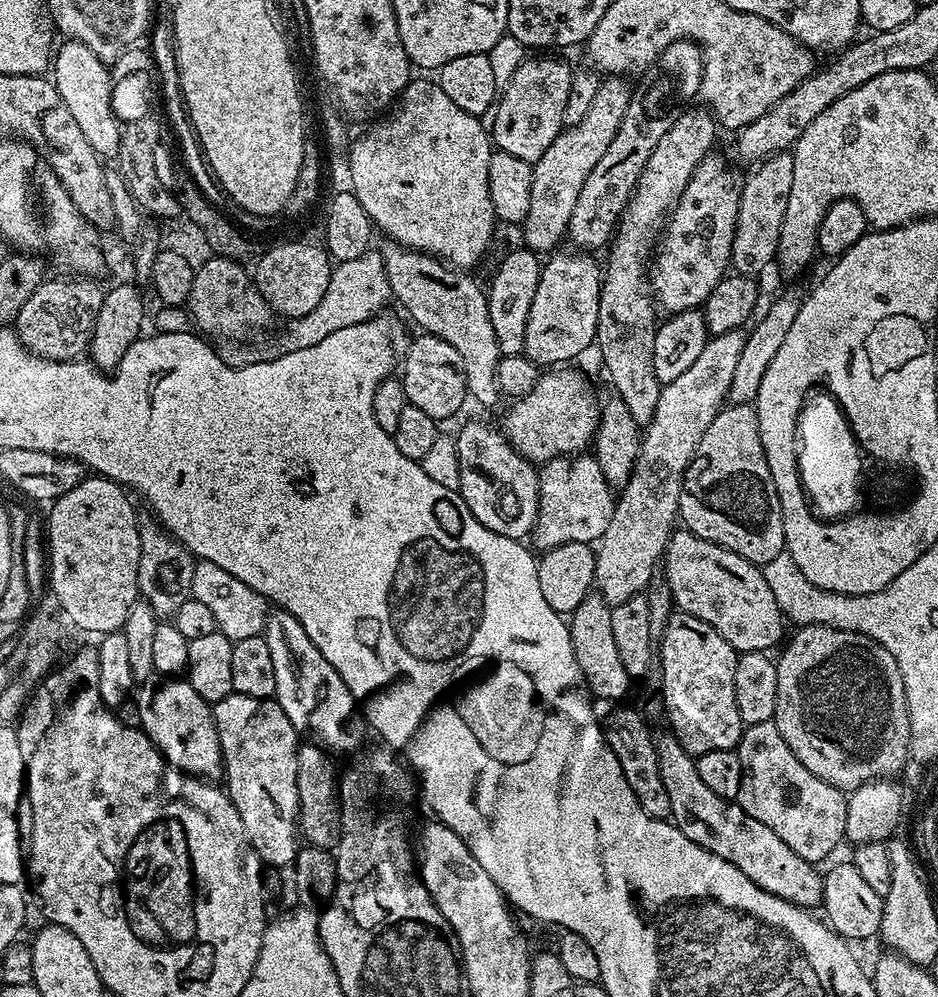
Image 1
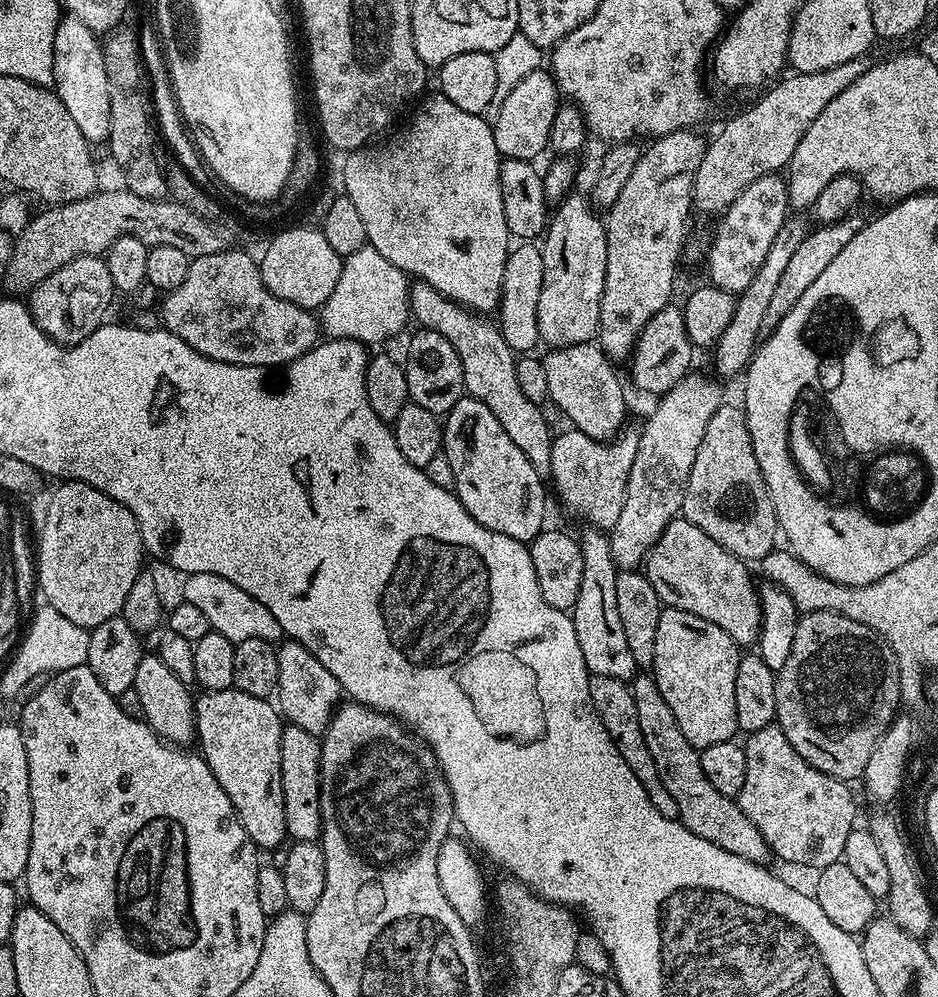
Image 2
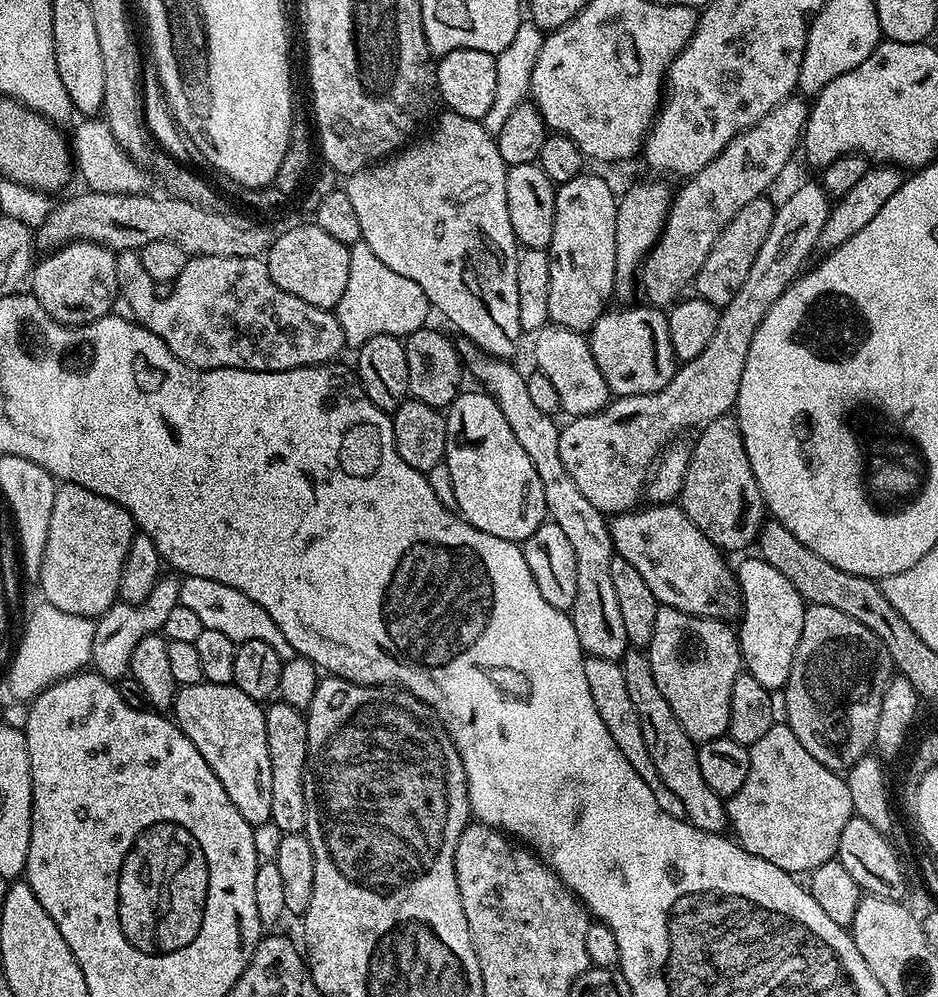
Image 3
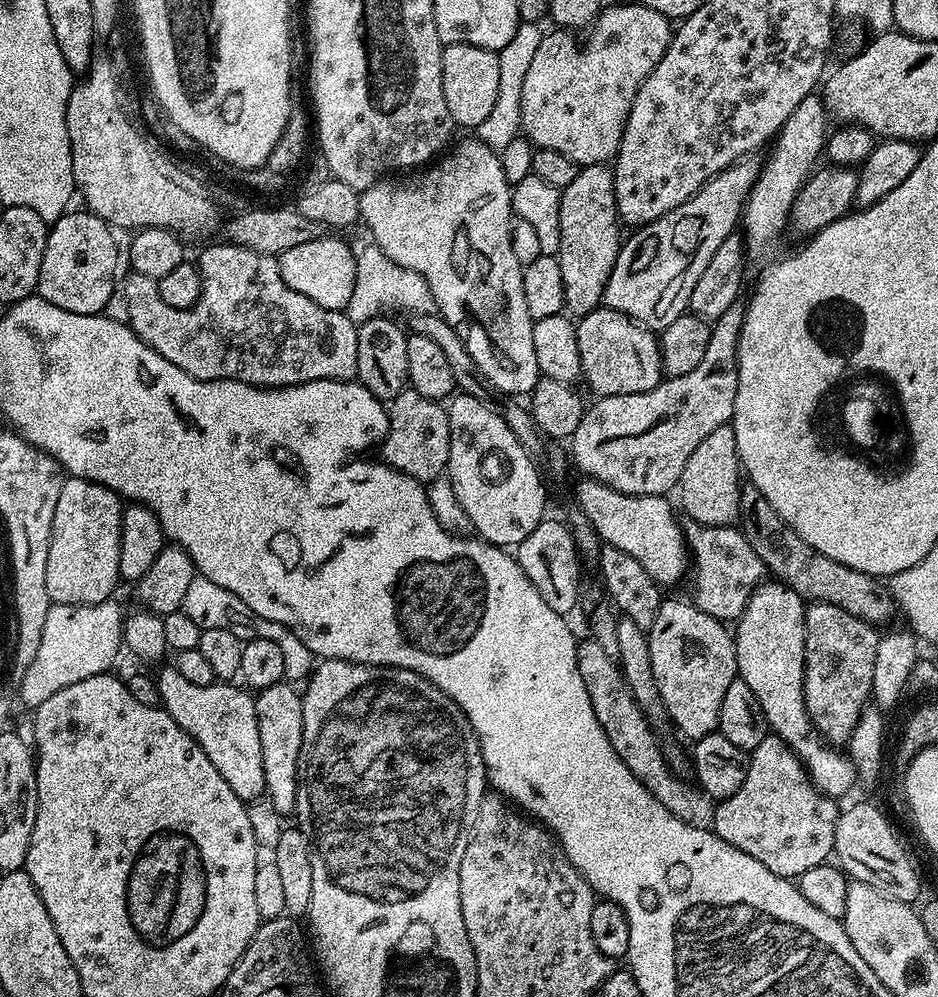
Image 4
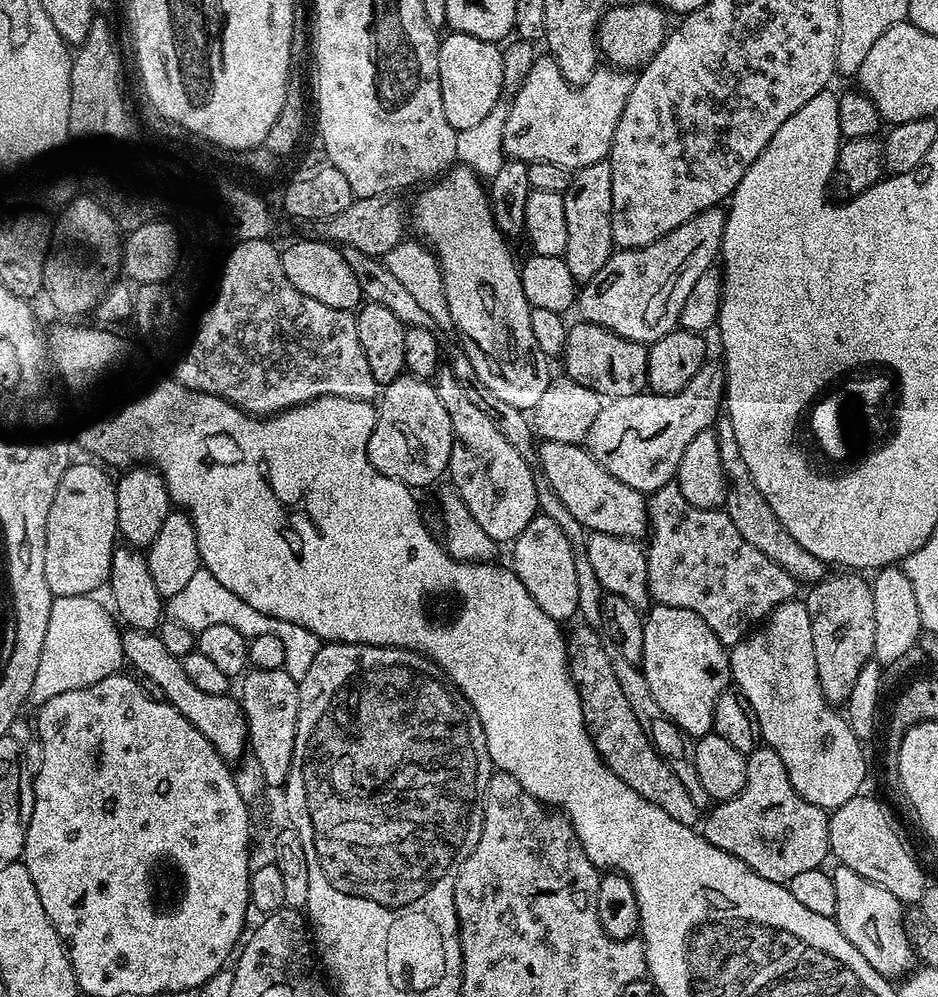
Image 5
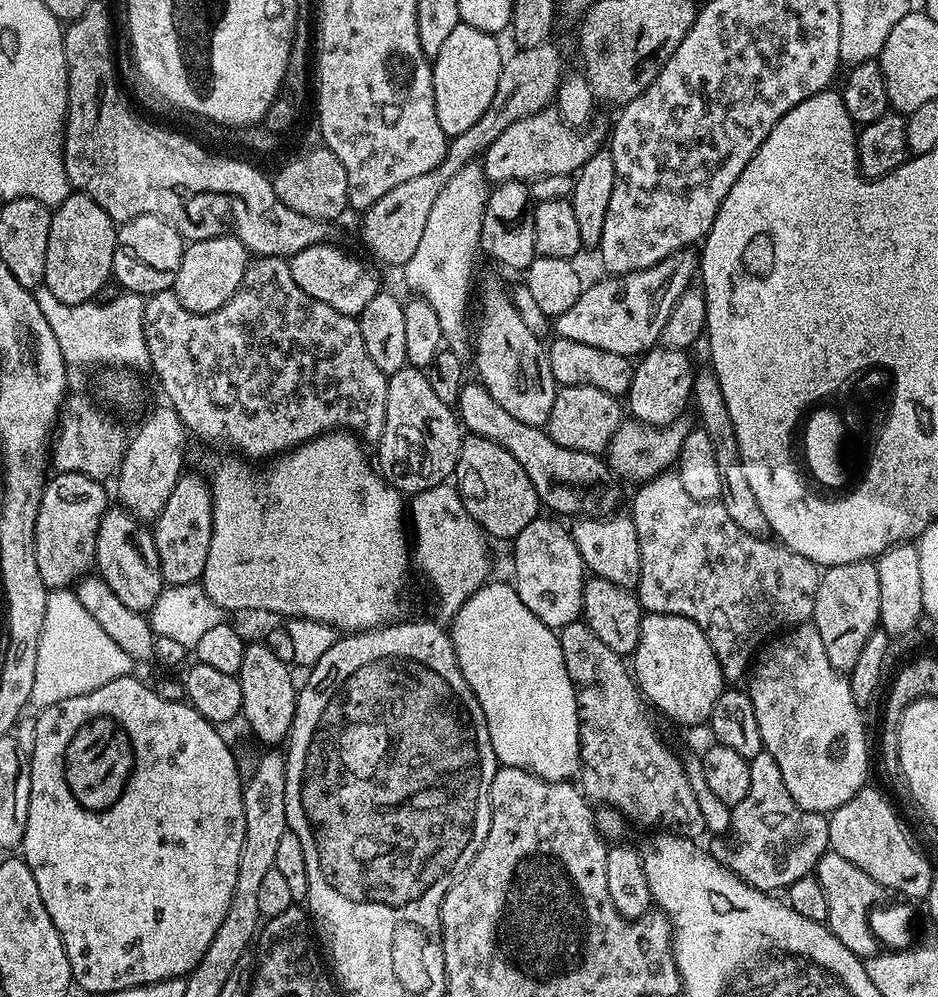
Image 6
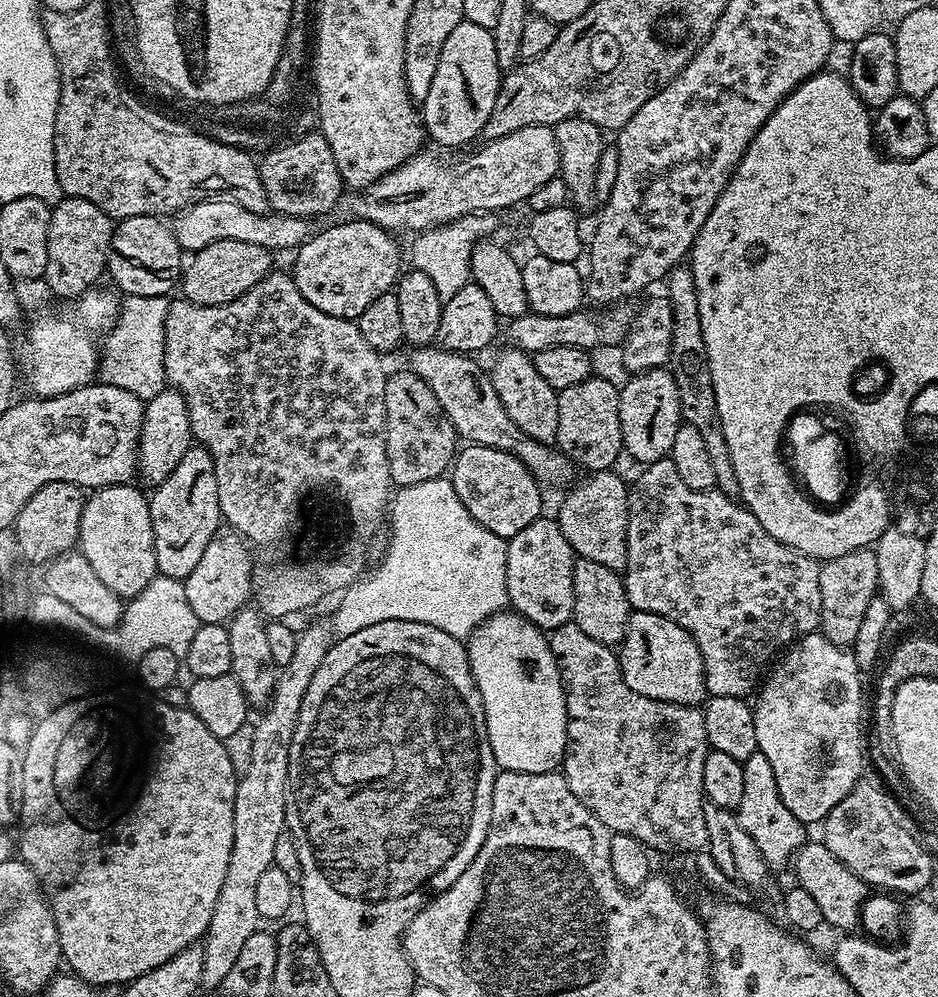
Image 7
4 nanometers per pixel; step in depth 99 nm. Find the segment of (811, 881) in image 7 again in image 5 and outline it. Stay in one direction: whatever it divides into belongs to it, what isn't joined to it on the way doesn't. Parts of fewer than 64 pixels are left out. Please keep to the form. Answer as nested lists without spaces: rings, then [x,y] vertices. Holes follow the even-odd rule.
[[[836,866],[830,875],[834,882],[834,919],[838,930],[846,934],[846,942],[850,942],[878,974],[889,978],[903,977],[914,964],[914,944],[910,936],[908,940],[908,932],[904,929],[905,905],[894,898],[890,890],[882,890],[882,886],[854,874],[854,870]]]

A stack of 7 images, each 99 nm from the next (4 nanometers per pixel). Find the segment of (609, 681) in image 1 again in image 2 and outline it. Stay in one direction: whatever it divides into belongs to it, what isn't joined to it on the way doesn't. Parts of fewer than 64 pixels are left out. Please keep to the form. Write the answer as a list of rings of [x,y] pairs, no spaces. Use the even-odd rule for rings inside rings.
[[[584,526],[578,532],[582,550],[582,586],[578,586],[578,598],[570,609],[574,622],[574,634],[578,634],[578,646],[586,662],[589,673],[604,678],[618,678],[628,682],[637,675],[634,654],[626,643],[626,633],[622,630],[622,617],[618,615],[618,594],[616,578],[618,569],[612,557],[612,542],[607,531]]]

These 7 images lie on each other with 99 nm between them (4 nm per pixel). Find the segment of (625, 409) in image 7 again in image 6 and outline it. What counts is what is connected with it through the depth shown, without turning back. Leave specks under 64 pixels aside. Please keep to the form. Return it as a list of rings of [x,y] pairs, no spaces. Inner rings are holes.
[[[657,346],[649,348],[635,361],[632,370],[632,381],[626,393],[626,408],[630,411],[631,419],[641,420],[644,424],[654,424],[663,426],[672,424],[676,420],[681,419],[685,414],[684,407],[689,407],[692,399],[692,383],[695,380],[694,367],[692,368],[692,360],[688,357],[689,353],[682,348],[666,348]]]

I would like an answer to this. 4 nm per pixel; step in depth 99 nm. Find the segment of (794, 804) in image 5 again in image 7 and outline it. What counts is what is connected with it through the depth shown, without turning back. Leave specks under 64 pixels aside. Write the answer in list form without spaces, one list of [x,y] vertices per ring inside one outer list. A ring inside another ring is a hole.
[[[760,752],[750,754],[750,758],[742,761],[742,802],[735,809],[736,817],[740,820],[742,830],[754,838],[758,850],[762,850],[762,858],[766,858],[769,869],[784,868],[793,863],[800,847],[806,843],[806,826],[794,814],[786,802],[778,794],[778,782],[774,782],[774,770],[770,770],[770,761]]]

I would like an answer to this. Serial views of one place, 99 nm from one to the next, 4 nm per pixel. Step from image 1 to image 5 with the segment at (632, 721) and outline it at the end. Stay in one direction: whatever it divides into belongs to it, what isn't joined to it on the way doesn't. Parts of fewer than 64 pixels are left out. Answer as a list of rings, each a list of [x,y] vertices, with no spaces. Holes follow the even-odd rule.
[[[579,627],[572,633],[569,631],[566,636],[568,671],[572,674],[578,698],[582,702],[584,722],[604,765],[622,778],[630,790],[638,790],[642,798],[666,810],[670,818],[695,825],[701,819],[701,809],[697,808],[694,798],[686,794],[686,786],[674,778],[674,770],[670,770],[670,766],[666,766],[664,759],[657,754],[656,747],[648,741],[642,726],[638,726],[638,718],[634,718],[630,702],[626,702],[622,689],[618,687],[618,678],[614,678],[614,666],[610,666],[610,658],[604,649],[605,637],[595,628]]]

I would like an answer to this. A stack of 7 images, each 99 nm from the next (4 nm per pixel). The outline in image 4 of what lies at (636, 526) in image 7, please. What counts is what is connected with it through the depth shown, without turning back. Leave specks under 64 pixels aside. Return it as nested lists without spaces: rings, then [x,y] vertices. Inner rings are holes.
[[[688,520],[683,525],[684,541],[690,553],[690,581],[696,607],[715,620],[735,622],[746,610],[752,591],[765,579],[766,569],[762,558],[754,554],[739,527],[711,528]]]

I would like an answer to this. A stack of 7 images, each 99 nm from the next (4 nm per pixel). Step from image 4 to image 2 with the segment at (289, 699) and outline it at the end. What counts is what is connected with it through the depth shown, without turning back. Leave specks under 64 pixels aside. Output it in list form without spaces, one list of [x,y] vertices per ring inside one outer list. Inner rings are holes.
[[[288,724],[282,730],[280,751],[282,770],[282,798],[286,810],[286,830],[293,841],[319,841],[324,825],[320,809],[320,740],[317,733],[302,730],[302,726]]]

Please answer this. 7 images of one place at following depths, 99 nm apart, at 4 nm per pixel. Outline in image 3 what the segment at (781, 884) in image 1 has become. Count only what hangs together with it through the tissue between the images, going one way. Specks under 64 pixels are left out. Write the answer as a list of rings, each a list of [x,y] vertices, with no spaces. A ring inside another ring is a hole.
[[[629,650],[619,665],[626,678],[630,702],[634,710],[638,710],[642,738],[646,741],[646,750],[650,750],[650,758],[654,762],[654,770],[658,770],[660,781],[670,790],[670,794],[681,800],[689,824],[704,832],[723,833],[729,827],[725,801],[714,794],[710,786],[706,786],[706,778],[702,778],[698,770],[697,745],[686,734],[686,730],[682,730],[678,718],[674,718],[674,710],[670,710],[666,698],[662,698],[662,690],[658,690],[654,682],[654,670],[650,670],[647,651]]]

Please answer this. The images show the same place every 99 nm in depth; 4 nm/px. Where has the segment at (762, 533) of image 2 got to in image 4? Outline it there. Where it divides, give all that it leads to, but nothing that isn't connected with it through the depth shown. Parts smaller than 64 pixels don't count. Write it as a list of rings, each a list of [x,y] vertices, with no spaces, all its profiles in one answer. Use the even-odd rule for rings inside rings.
[[[731,423],[718,426],[711,434],[706,434],[698,442],[694,454],[682,470],[678,485],[680,504],[684,507],[685,517],[696,520],[711,528],[727,528],[735,525],[740,518],[740,493],[742,491],[742,469],[740,455],[736,449],[736,439]],[[741,476],[741,480],[740,480]]]

